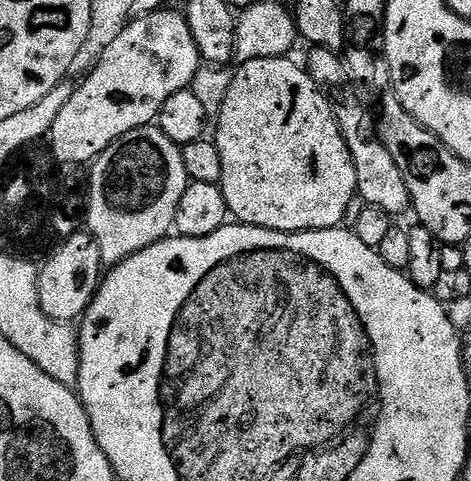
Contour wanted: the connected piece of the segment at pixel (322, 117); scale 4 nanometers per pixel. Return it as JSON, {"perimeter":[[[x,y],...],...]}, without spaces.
{"perimeter":[[[271,56],[270,58],[258,58],[257,60],[245,60],[239,65],[240,69],[235,69],[232,81],[230,82],[230,90],[226,90],[226,102],[222,102],[222,110],[220,115],[214,124],[214,132],[216,128],[216,136],[214,135],[214,142],[218,146],[218,154],[222,154],[222,178],[220,179],[219,186],[224,192],[224,197],[228,203],[229,213],[239,223],[252,224],[255,228],[269,228],[275,232],[313,232],[314,230],[322,230],[323,228],[334,228],[345,223],[344,215],[348,212],[348,207],[352,204],[352,199],[357,199],[358,193],[356,190],[356,175],[354,174],[354,162],[350,158],[350,150],[346,146],[346,142],[342,138],[342,130],[338,130],[338,122],[336,121],[336,115],[332,109],[332,104],[329,102],[328,97],[321,92],[319,86],[314,83],[310,78],[307,67],[298,65],[292,61],[292,58],[285,58],[282,56]]]}

